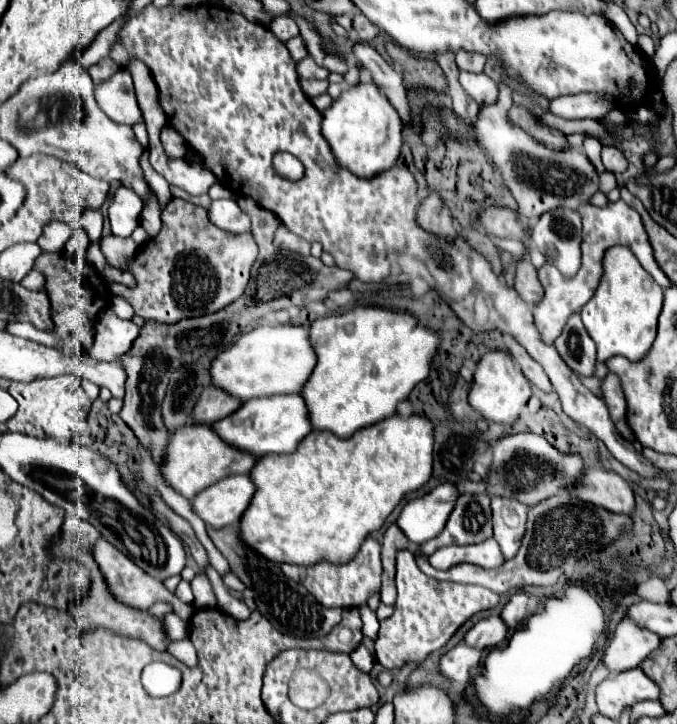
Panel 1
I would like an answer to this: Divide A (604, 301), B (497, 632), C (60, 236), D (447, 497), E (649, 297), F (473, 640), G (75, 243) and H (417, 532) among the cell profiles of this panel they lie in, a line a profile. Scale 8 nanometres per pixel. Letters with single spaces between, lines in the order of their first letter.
A E
B F
C
D H
G

